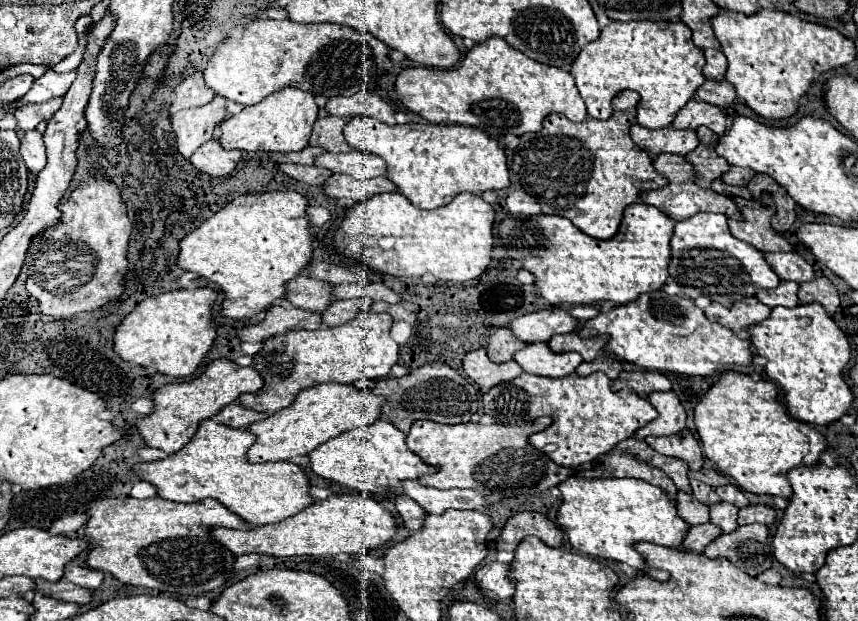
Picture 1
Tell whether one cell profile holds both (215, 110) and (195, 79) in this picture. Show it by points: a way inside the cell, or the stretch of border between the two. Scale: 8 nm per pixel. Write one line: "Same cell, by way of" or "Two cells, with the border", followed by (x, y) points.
Two cells, with the border (170, 117), (184, 109), (205, 106), (216, 95)

